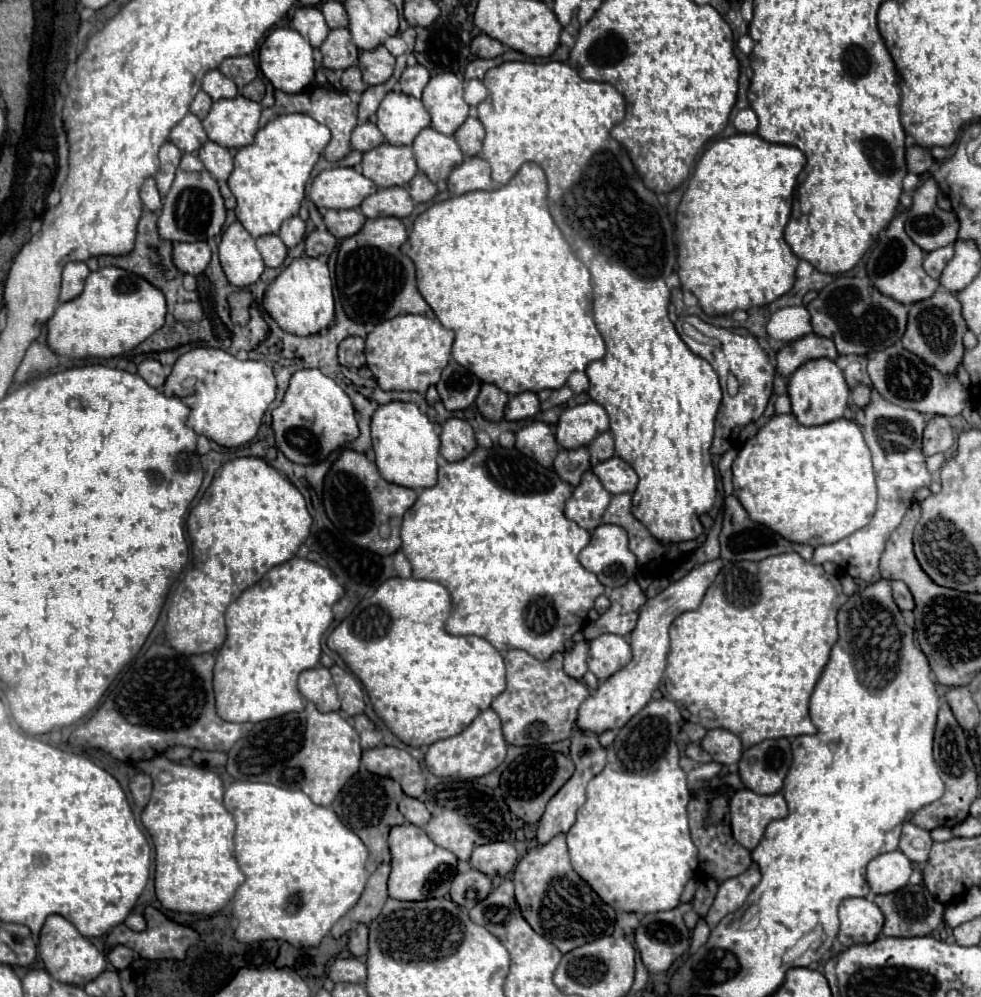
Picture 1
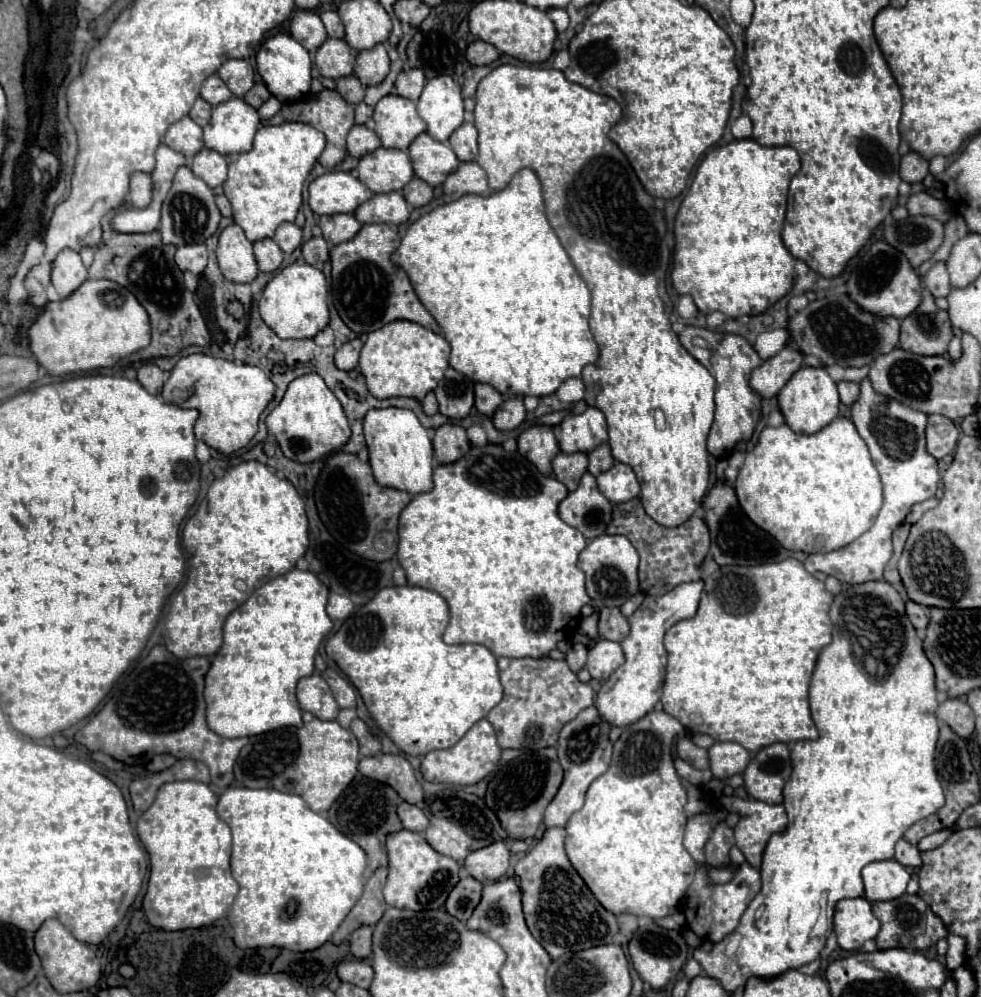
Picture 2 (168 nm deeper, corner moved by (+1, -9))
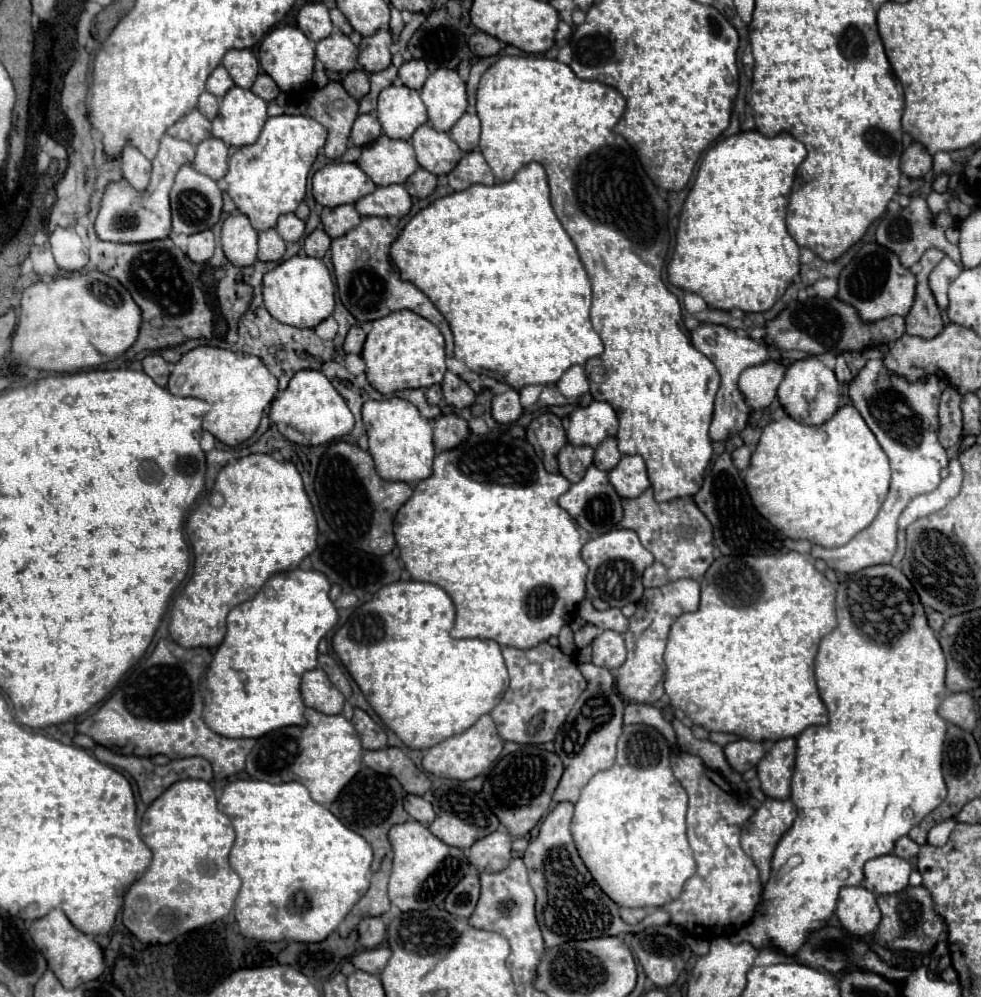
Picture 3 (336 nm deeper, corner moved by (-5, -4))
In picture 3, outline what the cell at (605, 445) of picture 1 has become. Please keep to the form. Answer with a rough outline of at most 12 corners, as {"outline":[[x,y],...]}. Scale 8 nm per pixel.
{"outline":[[613,437],[595,449],[595,465],[611,471],[621,459]]}

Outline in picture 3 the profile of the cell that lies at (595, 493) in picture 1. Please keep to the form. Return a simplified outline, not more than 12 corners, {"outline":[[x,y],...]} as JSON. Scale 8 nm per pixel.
{"outline":[[591,465],[559,505],[591,535],[617,527],[621,497]]}

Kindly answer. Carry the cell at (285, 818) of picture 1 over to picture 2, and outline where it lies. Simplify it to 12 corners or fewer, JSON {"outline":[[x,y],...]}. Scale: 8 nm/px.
{"outline":[[227,788],[239,948],[307,952],[367,856],[301,796]]}

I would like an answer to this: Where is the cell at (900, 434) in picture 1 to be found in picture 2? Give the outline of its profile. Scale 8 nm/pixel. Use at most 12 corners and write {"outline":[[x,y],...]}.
{"outline":[[869,378],[851,408],[883,482],[855,542],[809,554],[807,572],[881,580],[891,534],[935,496],[923,412],[881,398]]}

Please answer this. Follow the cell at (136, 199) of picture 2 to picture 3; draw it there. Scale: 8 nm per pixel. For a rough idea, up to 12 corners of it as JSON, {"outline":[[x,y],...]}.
{"outline":[[133,145],[121,151],[123,177],[139,191],[149,183],[151,161]]}

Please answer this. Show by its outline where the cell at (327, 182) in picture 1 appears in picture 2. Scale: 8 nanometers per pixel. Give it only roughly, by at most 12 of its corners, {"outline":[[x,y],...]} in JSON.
{"outline":[[349,172],[309,184],[315,214],[353,214],[373,194]]}

